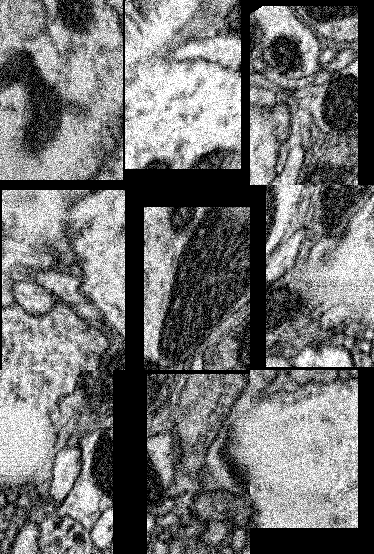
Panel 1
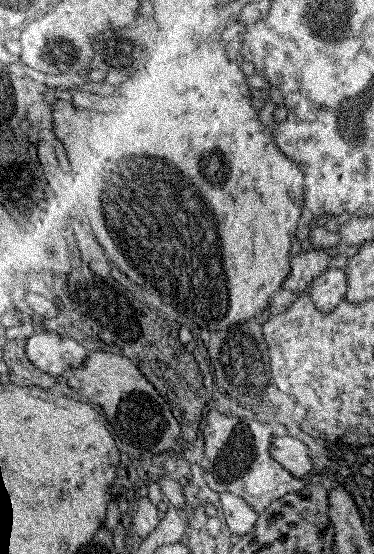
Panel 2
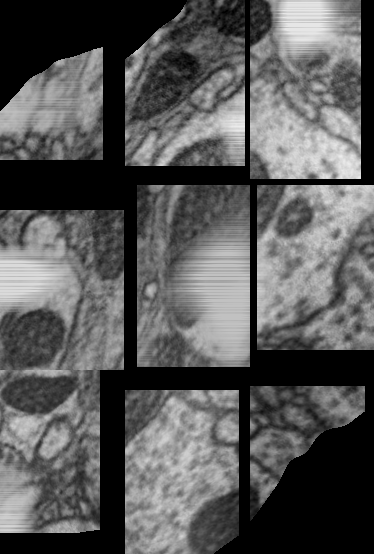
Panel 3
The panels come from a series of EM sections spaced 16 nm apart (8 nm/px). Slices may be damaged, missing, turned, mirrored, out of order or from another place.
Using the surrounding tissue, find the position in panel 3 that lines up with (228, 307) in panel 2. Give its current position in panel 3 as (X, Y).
(189, 324)

